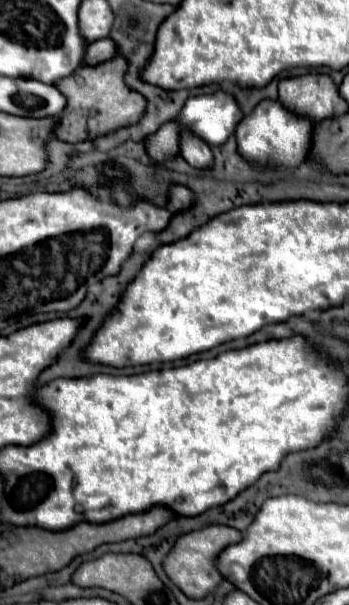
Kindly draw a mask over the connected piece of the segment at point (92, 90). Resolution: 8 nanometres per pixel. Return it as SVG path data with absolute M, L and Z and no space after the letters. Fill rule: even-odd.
M114 57L114 59L94 65L94 67L86 65L82 69L78 69L72 77L58 81L56 87L68 97L68 105L62 111L60 127L56 127L54 135L68 143L80 143L80 141L86 141L86 135L90 139L96 139L96 135L102 137L116 129L138 123L144 117L148 103L142 93L134 91L132 87L128 87L124 83L126 69L128 69L126 59Z

